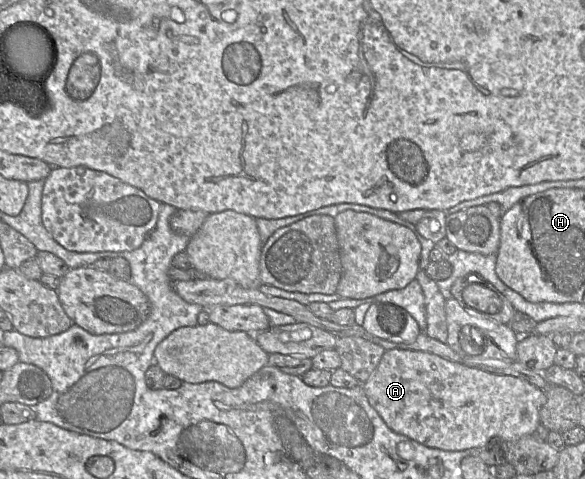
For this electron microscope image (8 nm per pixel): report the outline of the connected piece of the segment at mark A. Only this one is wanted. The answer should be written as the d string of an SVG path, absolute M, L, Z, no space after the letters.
M397 348L386 350L371 376L360 384L370 405L391 430L427 447L446 451L482 448L492 438L513 442L532 435L541 424L539 413L546 402L543 390L519 377L491 373L424 351Z

